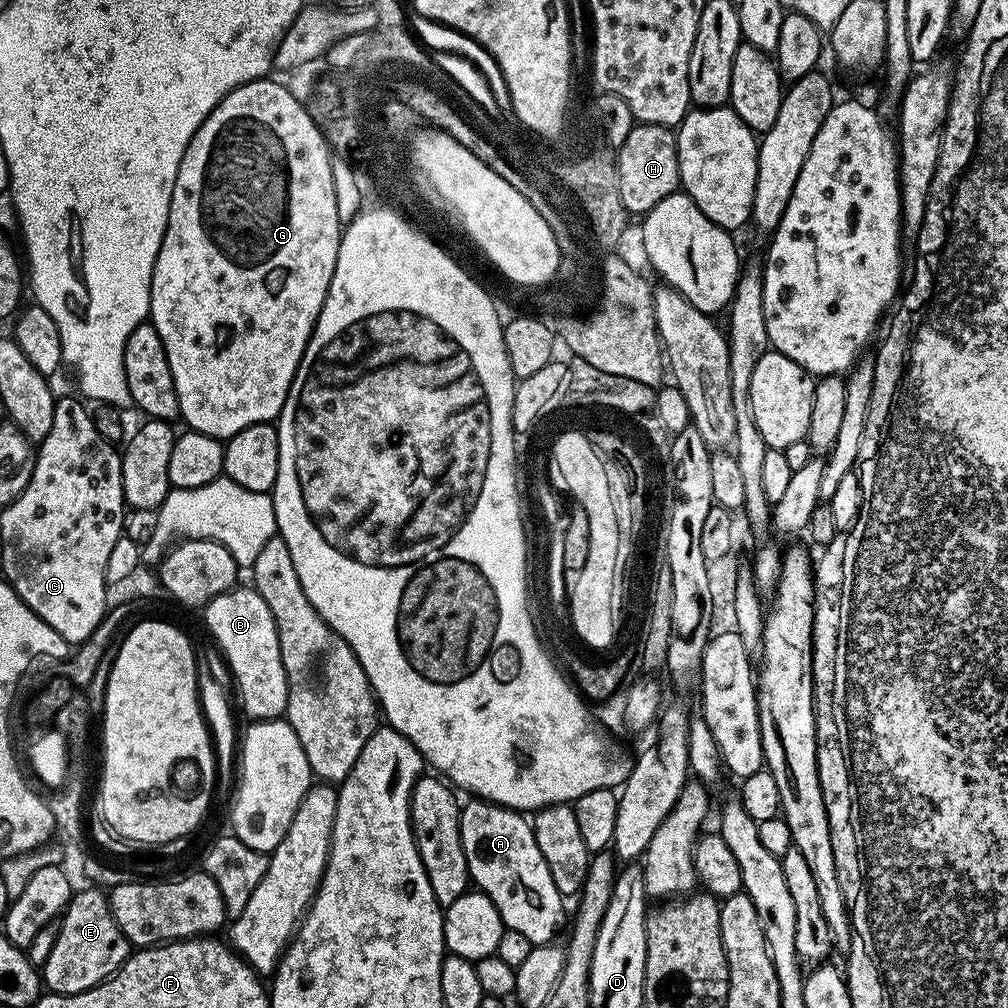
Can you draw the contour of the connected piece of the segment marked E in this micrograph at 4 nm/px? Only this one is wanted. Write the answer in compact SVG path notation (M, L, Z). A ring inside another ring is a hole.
M84 887L73 895L59 917L60 929L56 932L56 941L42 965L43 987L48 992L57 992L63 996L98 986L115 974L130 955L128 939L114 918L107 895L99 887Z

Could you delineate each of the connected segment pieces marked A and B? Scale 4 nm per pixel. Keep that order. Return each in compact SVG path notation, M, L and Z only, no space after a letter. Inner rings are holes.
M472 798L460 809L460 841L466 854L466 866L471 883L479 891L484 892L490 902L498 910L505 928L518 930L530 938L533 946L550 944L557 939L556 931L564 924L565 897L560 895L558 886L554 886L554 878L550 878L550 866L546 866L546 858L542 858L542 850L538 850L536 834L532 830L529 817L514 808L503 808L501 804L492 804L488 800Z
M237 586L218 594L209 604L203 605L204 624L218 647L224 651L236 688L240 691L240 704L249 721L278 720L288 711L288 679L282 666L278 630L270 614L270 606L262 602L256 589Z

